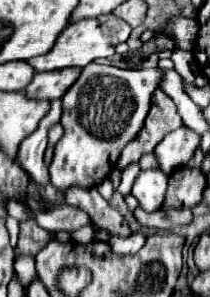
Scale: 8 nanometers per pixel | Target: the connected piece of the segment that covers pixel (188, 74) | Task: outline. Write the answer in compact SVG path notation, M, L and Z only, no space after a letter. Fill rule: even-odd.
M175 48L172 51L171 60L174 63L175 70L190 84L194 84L194 73L191 72L189 61L193 58L193 53L187 50Z

